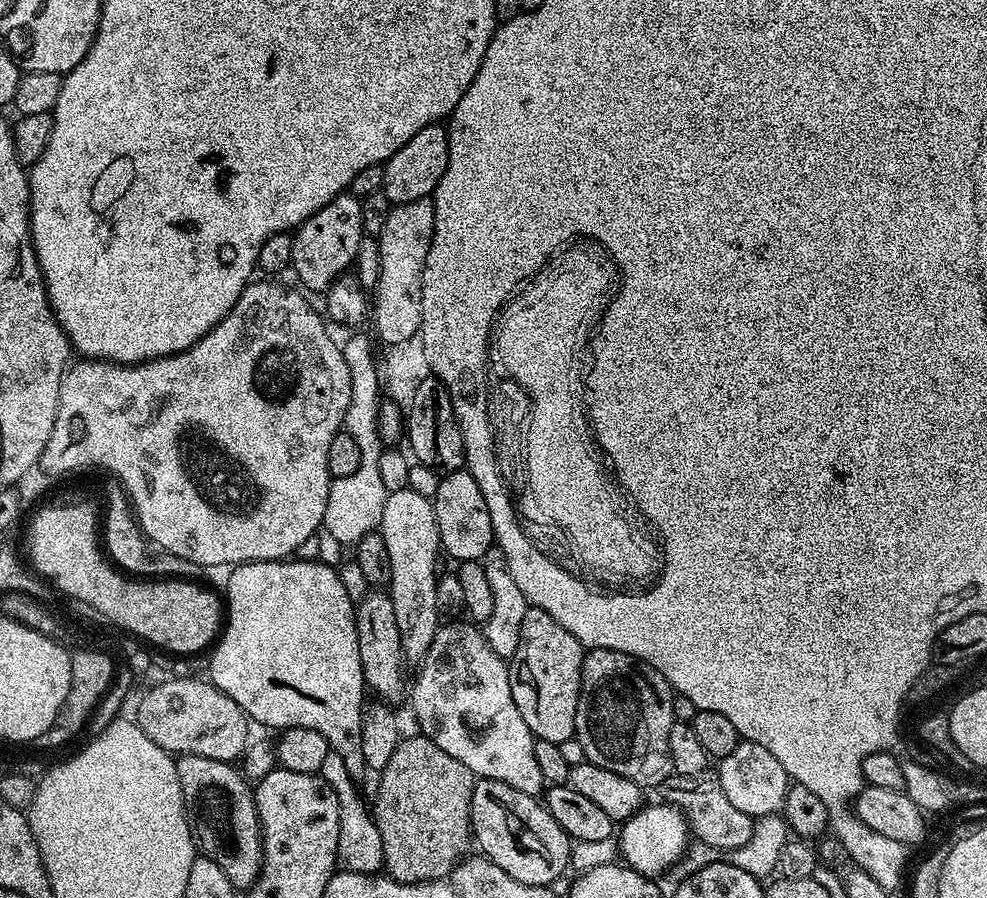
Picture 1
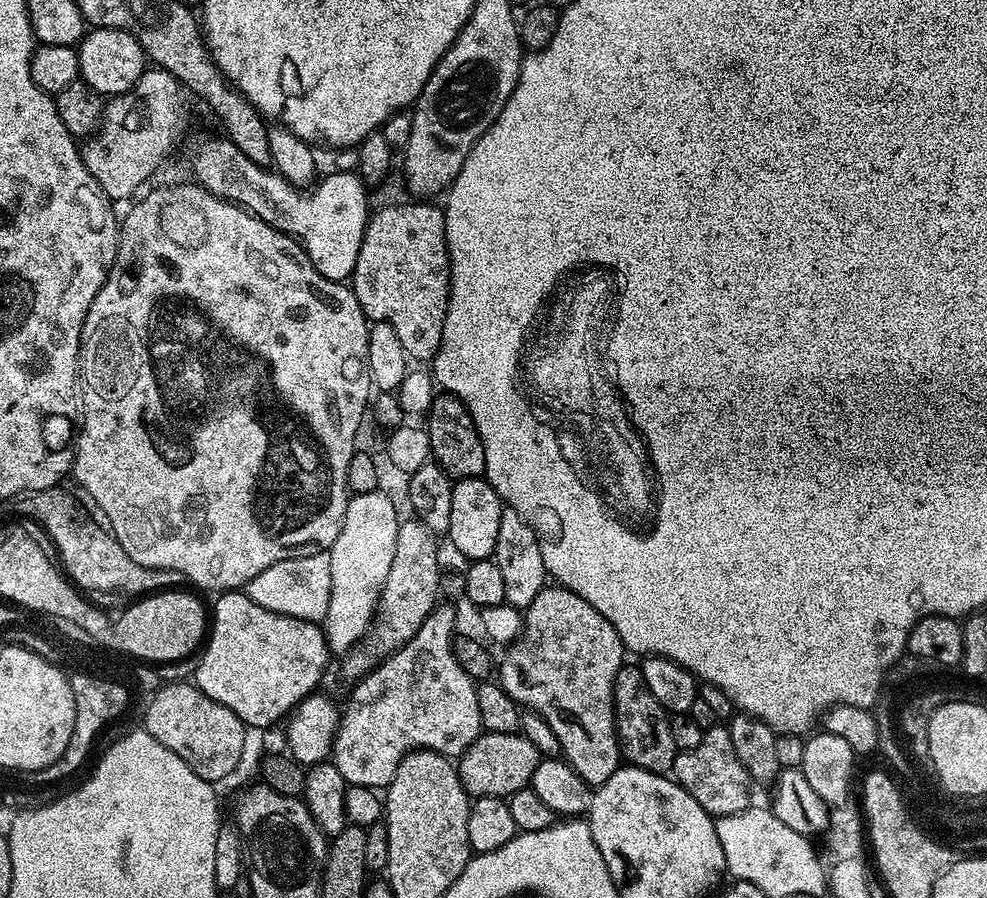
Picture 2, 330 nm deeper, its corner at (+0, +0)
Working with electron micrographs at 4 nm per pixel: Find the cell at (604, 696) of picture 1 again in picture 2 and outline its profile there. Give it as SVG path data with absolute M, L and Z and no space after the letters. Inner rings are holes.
M625 663L618 670L612 705L616 711L616 737L621 757L629 765L642 770L671 773L678 749L674 734L670 734L670 713L661 706L658 698L654 698L654 694L650 694L650 686L646 686L646 678L642 678L642 670L635 663Z

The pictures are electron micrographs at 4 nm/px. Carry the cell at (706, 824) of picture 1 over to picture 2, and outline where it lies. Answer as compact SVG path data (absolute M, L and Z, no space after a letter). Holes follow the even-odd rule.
M717 726L707 729L694 750L677 751L671 775L702 806L702 810L713 818L726 815L736 815L749 808L748 784L750 777L746 766L734 752L734 742L730 740L727 727Z

